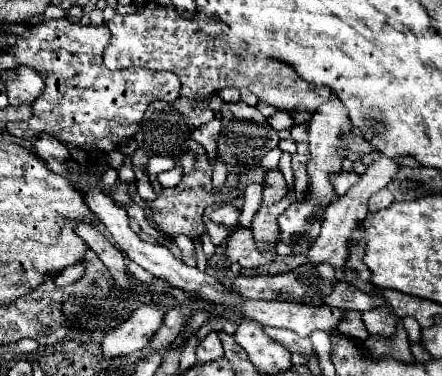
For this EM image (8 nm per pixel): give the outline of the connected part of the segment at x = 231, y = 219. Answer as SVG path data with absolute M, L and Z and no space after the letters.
M221 205L213 211L209 211L209 219L219 223L219 225L225 225L229 231L233 231L233 227L237 223L237 217L239 217L239 211L231 205Z

